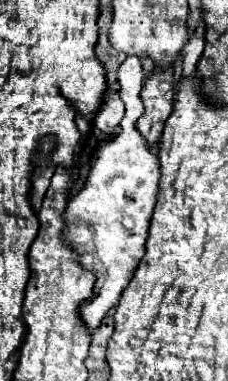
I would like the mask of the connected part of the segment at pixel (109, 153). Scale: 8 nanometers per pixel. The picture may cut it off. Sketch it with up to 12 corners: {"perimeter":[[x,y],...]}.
{"perimeter":[[120,66],[126,114],[64,236],[98,278],[96,330],[144,256],[158,158],[136,130],[144,72]]}

